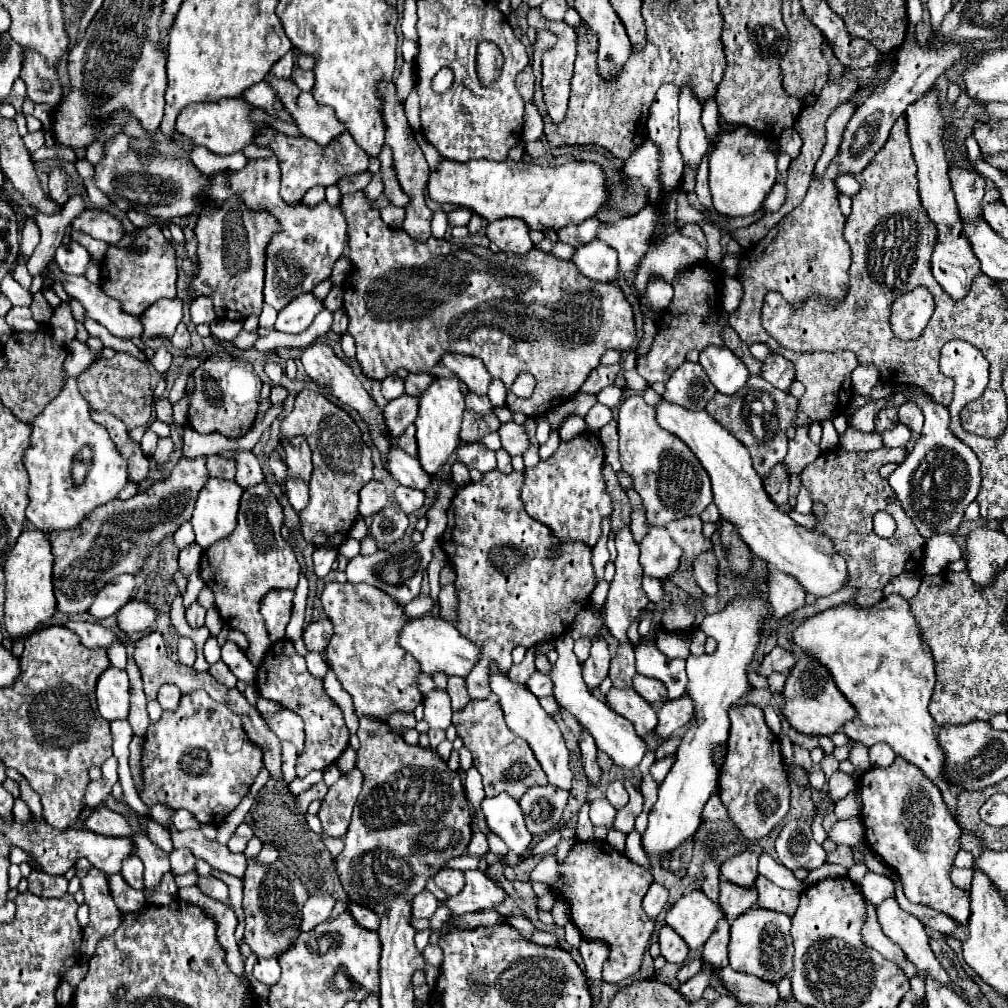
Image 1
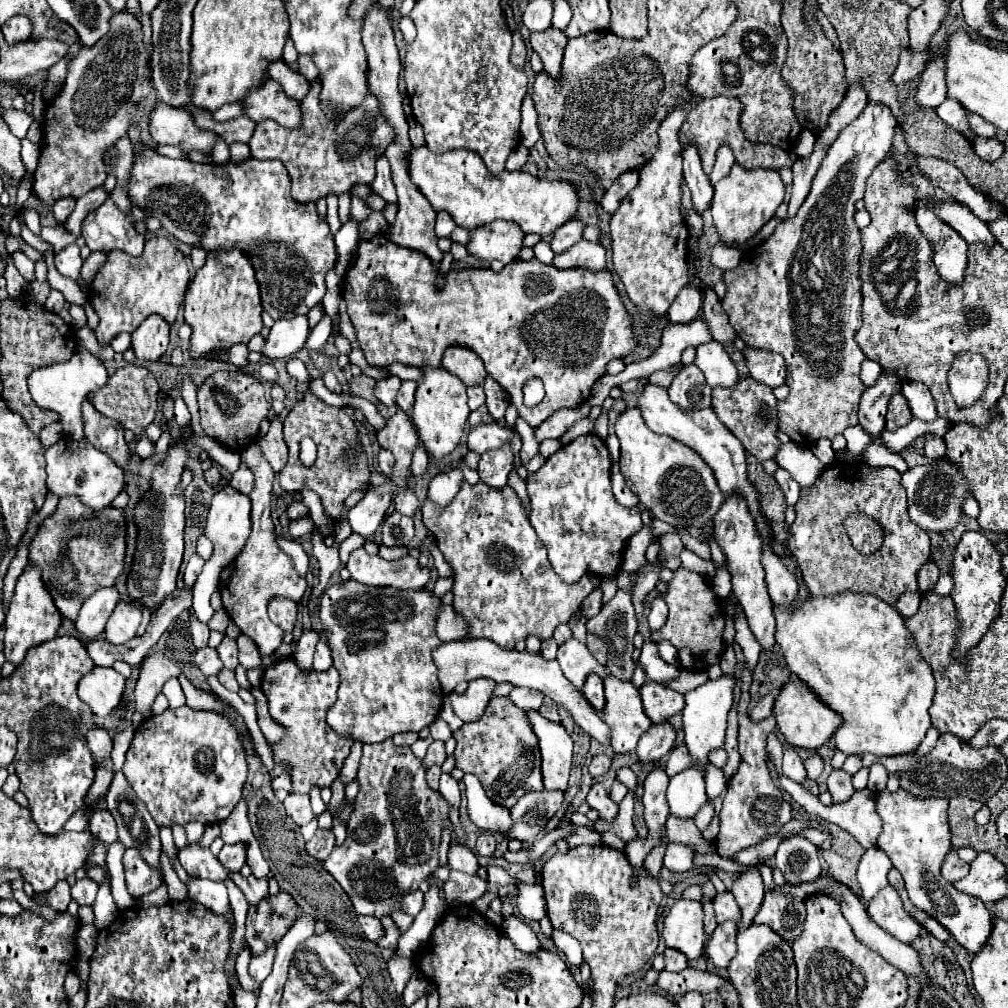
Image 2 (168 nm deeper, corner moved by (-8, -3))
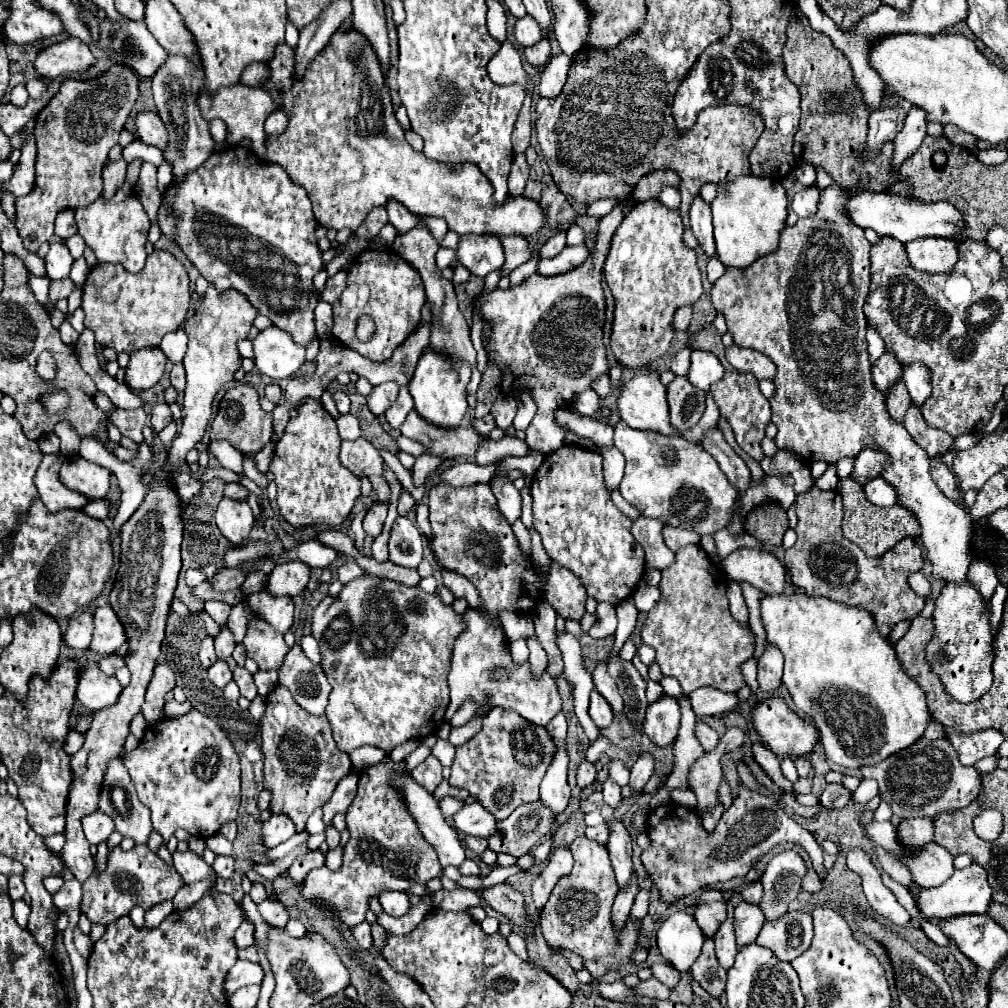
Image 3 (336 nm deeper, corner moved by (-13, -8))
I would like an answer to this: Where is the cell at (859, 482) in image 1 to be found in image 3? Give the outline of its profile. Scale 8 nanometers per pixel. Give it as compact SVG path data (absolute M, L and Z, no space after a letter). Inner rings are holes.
M812 486L808 492L798 494L796 514L798 540L784 554L784 566L788 568L794 586L806 590L808 596L824 596L834 602L870 612L882 638L886 638L900 620L912 620L920 614L924 608L924 598L914 594L908 586L908 576L924 566L922 548L914 538L898 542L880 558L868 558L856 544L842 536L842 500L836 490L824 492Z

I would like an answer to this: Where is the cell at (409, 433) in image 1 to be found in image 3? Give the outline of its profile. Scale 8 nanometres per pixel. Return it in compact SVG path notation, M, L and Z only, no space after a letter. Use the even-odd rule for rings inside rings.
M422 454L420 458L416 458L416 464L412 468L412 482L416 488L424 486L424 480L430 472L434 472L436 468L440 468L444 460L440 456L432 456L432 454Z

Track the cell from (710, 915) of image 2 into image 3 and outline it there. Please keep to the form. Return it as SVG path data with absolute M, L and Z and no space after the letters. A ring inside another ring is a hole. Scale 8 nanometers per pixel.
M708 938L704 942L702 954L700 958L692 964L690 968L692 978L712 996L712 998L720 998L726 986L726 970L720 968L716 964L716 956L714 956L714 948L712 948L712 938Z

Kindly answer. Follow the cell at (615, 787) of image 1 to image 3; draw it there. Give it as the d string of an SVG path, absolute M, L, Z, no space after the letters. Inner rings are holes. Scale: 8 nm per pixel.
M606 778L606 780L602 782L602 796L604 796L604 802L610 804L612 808L616 808L616 806L622 802L620 786L618 786L614 780L610 780L610 778Z

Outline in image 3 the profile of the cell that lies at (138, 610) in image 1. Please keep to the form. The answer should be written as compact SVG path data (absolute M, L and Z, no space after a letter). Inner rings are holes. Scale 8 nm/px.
M110 606L96 608L94 612L94 632L92 632L92 642L88 646L90 652L94 654L114 654L116 648L120 648L126 642L124 628L120 620L114 616Z

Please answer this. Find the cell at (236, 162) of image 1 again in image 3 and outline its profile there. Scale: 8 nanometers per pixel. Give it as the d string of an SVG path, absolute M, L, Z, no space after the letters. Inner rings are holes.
M140 140L130 142L130 144L122 150L122 156L124 156L126 162L132 162L132 160L136 160L136 158L146 160L146 162L152 162L154 166L160 166L160 164L164 162L162 150L152 148L152 146L146 146L146 144L140 144Z

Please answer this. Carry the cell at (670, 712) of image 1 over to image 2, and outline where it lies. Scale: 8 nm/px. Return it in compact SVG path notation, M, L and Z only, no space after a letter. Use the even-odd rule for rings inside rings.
M663 721L659 725L653 725L637 745L637 755L641 761L653 761L657 763L663 755L667 755L675 747L677 731L669 721Z

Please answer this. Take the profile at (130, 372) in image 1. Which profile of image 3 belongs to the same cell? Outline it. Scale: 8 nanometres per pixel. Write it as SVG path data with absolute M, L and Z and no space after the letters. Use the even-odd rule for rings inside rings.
M116 408L110 416L110 422L120 430L122 436L132 438L136 444L144 440L142 428L146 424L146 414L144 410L120 410Z

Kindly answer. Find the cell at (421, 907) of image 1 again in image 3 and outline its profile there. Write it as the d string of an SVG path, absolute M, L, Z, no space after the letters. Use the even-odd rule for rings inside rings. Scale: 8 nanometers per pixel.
M382 892L378 896L378 902L380 902L382 910L390 916L404 916L410 908L408 896L404 892Z

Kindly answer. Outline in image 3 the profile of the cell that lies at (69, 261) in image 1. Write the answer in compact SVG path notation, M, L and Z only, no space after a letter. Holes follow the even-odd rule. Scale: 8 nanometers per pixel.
M64 242L50 244L50 250L44 256L44 264L46 264L46 270L48 270L48 274L50 274L52 280L68 278L72 262L74 260L72 260L72 256L70 256L70 252L68 252L68 248L66 248Z

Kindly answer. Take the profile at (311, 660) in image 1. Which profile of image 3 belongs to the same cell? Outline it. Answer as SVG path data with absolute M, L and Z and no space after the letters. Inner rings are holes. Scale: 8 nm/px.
M302 636L300 648L302 648L302 652L306 654L306 658L308 658L310 662L314 662L314 664L320 662L320 650L318 650L316 640L312 640L312 636Z

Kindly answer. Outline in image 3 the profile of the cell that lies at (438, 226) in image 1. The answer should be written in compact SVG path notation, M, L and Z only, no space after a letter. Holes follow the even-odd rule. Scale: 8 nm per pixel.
M440 248L438 254L436 254L436 266L438 266L440 270L448 268L454 260L456 260L456 254L454 254L454 250L450 250L450 248Z

